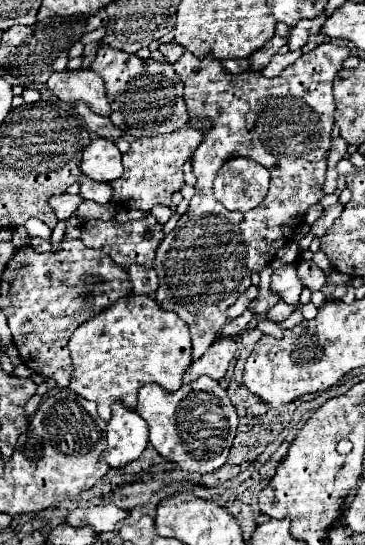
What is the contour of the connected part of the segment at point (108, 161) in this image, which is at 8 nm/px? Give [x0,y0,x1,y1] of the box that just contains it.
[80,139,122,183]

